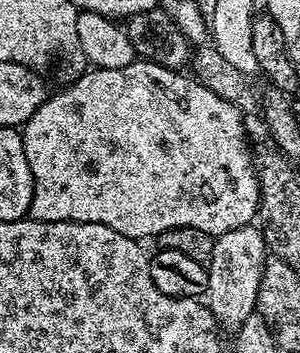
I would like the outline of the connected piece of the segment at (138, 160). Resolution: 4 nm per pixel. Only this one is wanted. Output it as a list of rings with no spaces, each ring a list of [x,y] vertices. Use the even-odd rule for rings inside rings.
[[[130,60],[124,68],[108,68],[100,70],[95,68],[87,69],[87,74],[82,74],[75,80],[71,86],[63,88],[59,94],[51,93],[46,101],[41,106],[36,108],[31,118],[21,127],[22,143],[24,144],[24,156],[28,156],[28,168],[34,177],[34,195],[32,196],[32,204],[30,205],[29,217],[35,222],[91,222],[92,224],[104,224],[108,228],[112,228],[116,232],[120,232],[124,236],[135,240],[153,239],[160,232],[164,232],[168,228],[200,228],[200,232],[208,232],[212,235],[224,234],[232,232],[233,229],[238,229],[241,226],[251,225],[255,221],[258,212],[258,172],[256,169],[256,158],[250,154],[250,146],[246,143],[246,126],[242,111],[238,110],[228,100],[224,100],[220,96],[216,96],[216,92],[212,92],[208,88],[204,88],[204,84],[194,76],[185,78],[185,73],[169,70],[167,66],[161,66],[155,62],[145,60]]]

